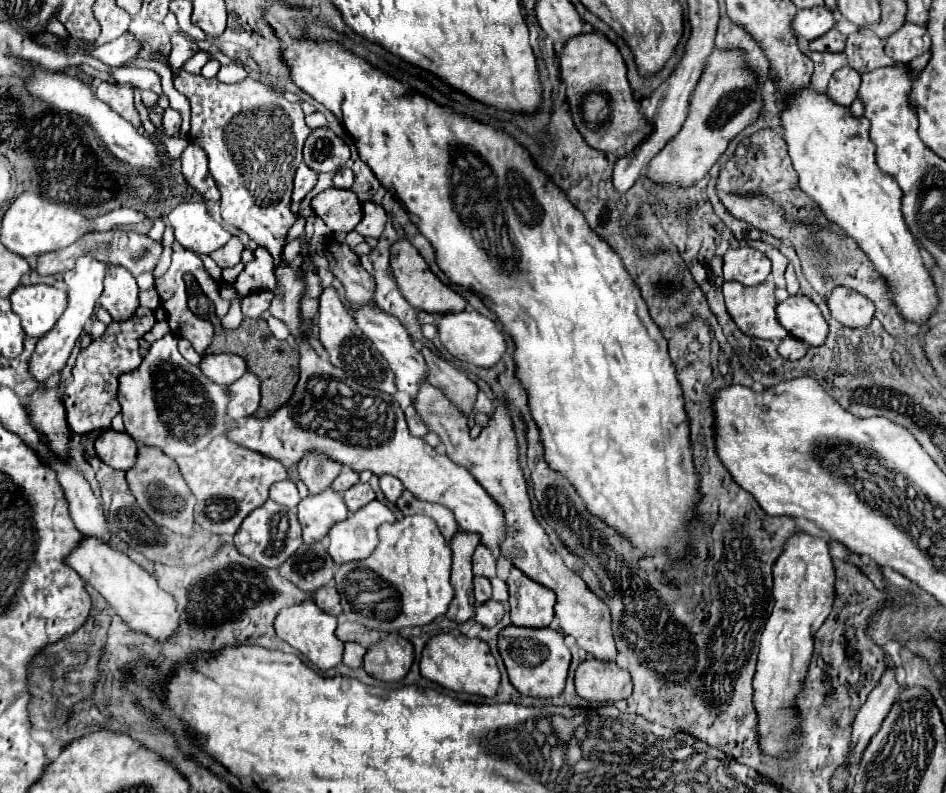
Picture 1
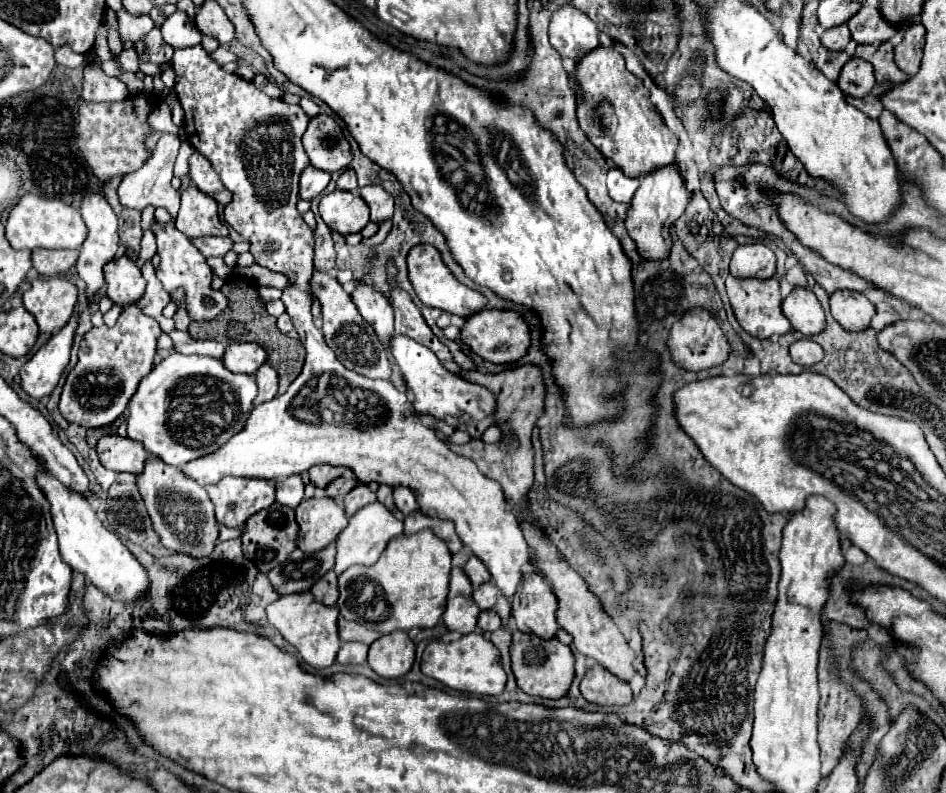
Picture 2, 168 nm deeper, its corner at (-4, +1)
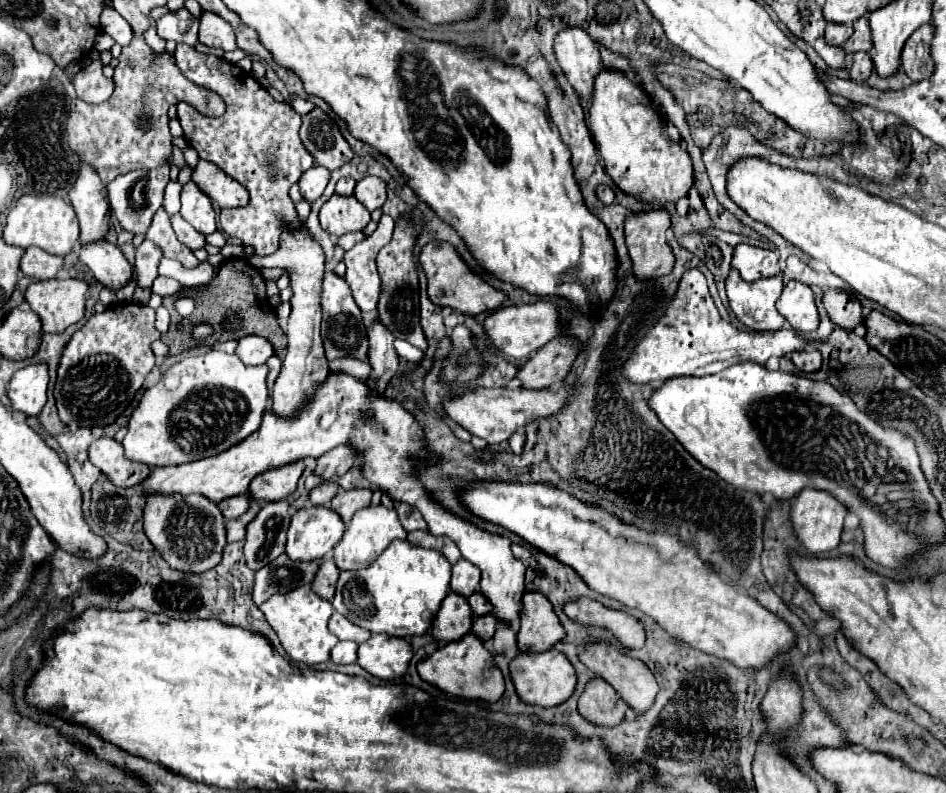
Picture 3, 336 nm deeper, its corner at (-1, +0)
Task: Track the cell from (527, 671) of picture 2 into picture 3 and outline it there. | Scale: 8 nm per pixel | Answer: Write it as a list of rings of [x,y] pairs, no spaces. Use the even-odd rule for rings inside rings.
[[[546,650],[546,652],[518,652],[518,656],[510,662],[510,678],[516,686],[518,696],[526,704],[536,704],[536,706],[558,706],[566,702],[574,688],[576,688],[576,672],[574,666],[568,662],[568,658],[558,652],[558,650]]]

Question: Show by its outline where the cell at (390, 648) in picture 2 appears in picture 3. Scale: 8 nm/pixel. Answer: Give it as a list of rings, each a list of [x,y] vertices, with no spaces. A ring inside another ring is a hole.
[[[374,634],[358,648],[358,664],[380,680],[396,680],[406,674],[412,646],[404,638]]]

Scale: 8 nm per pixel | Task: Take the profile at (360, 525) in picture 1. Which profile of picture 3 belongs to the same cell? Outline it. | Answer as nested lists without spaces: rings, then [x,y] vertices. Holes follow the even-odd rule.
[[[382,504],[380,506],[368,506],[354,514],[350,520],[350,526],[346,528],[342,540],[334,546],[334,562],[340,570],[358,570],[370,566],[392,540],[406,540],[406,530],[400,524],[396,510],[388,510]]]

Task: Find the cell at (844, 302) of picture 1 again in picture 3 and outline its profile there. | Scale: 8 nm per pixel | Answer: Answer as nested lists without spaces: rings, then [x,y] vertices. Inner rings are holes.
[[[828,290],[824,294],[824,308],[826,308],[830,320],[844,330],[854,330],[856,326],[860,326],[864,322],[862,304],[850,292]]]

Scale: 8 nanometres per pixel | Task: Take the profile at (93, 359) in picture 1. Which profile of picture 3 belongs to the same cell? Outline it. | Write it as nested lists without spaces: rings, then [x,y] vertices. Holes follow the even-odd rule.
[[[116,304],[106,308],[102,314],[94,314],[68,342],[62,362],[58,368],[58,380],[54,388],[54,398],[56,398],[56,408],[58,416],[64,424],[76,424],[76,426],[86,426],[86,428],[104,428],[112,424],[124,410],[126,406],[134,400],[136,392],[142,388],[144,378],[148,372],[154,368],[156,356],[150,348],[154,340],[160,338],[160,332],[154,328],[154,318],[156,312],[150,306],[142,304]]]

